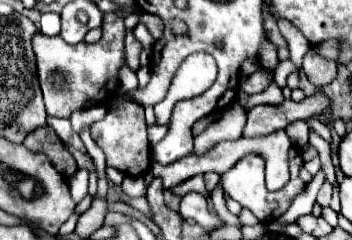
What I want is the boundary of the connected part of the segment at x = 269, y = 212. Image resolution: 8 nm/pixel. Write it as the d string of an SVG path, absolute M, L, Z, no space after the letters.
M292 145L292 149L290 149L290 175L292 175L290 183L284 189L280 189L276 193L270 193L266 189L266 183L264 183L264 159L260 155L246 155L234 167L230 167L230 171L226 171L226 173L220 175L220 185L222 185L222 189L224 189L224 193L228 197L232 197L234 201L238 201L242 207L250 209L264 223L264 221L272 221L272 219L278 219L280 215L284 215L286 209L290 207L292 199L300 191L304 191L306 183L298 177L298 171L300 171L302 165L304 165L304 159L300 155L300 149L296 145Z

